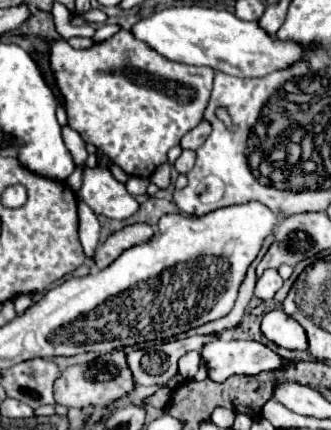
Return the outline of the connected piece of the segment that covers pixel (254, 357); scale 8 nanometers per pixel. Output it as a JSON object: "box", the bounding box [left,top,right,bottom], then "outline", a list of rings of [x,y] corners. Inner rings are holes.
{"box":[201,338,285,382],"outline":[[[215,338],[201,348],[201,364],[207,366],[207,376],[213,382],[223,382],[233,374],[257,374],[261,370],[273,370],[281,368],[285,360],[277,356],[273,350],[259,342],[247,342],[247,340],[233,340],[233,338]]]}

